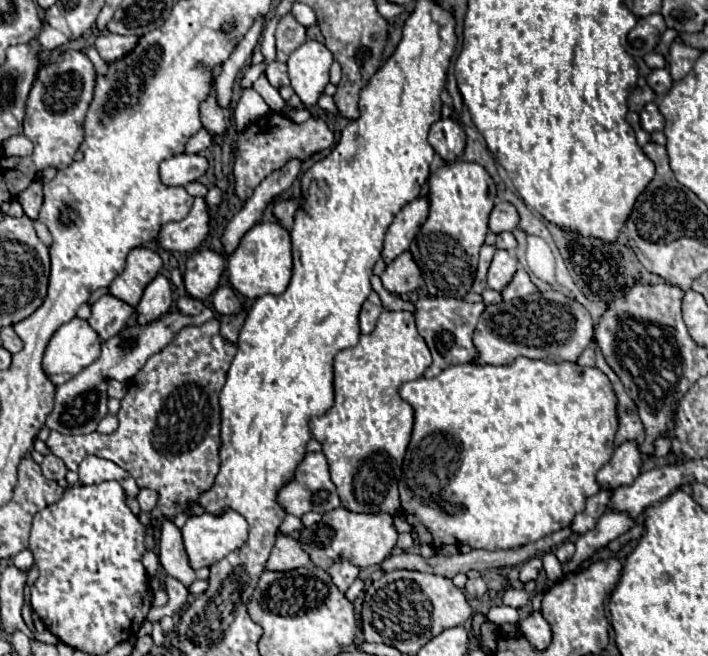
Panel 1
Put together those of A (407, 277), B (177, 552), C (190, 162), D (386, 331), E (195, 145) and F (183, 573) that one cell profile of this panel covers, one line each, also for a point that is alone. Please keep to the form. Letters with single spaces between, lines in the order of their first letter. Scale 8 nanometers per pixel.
A
B F
C
D
E

